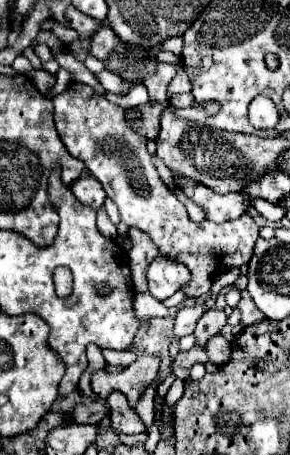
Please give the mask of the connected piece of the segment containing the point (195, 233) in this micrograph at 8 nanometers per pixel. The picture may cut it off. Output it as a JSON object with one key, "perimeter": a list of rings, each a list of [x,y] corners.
{"perimeter":[[[71,82],[67,90],[53,98],[53,104],[55,128],[63,144],[67,146],[69,154],[83,160],[87,170],[101,182],[107,196],[117,204],[121,222],[149,234],[161,256],[181,262],[189,268],[191,280],[181,288],[189,298],[201,298],[209,294],[211,284],[219,274],[229,268],[241,268],[249,262],[259,236],[259,226],[251,214],[243,212],[239,218],[223,224],[211,220],[193,222],[185,204],[163,184],[151,162],[151,154],[145,148],[147,140],[135,134],[135,130],[127,124],[125,110],[121,106],[111,104],[93,88],[79,82]]]}

